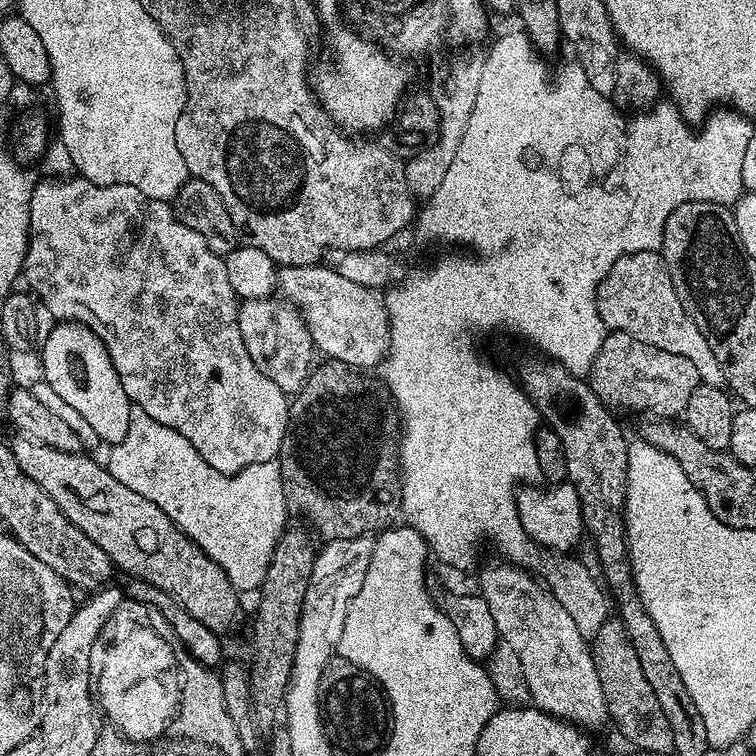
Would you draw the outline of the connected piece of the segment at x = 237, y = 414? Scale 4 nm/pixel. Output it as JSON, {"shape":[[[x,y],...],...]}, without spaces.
{"shape":[[[83,178],[52,179],[56,180],[44,180],[41,184],[37,183],[33,187],[30,198],[32,223],[22,276],[25,281],[28,279],[36,283],[35,299],[44,304],[46,310],[50,310],[50,314],[57,322],[75,322],[94,329],[110,354],[112,365],[122,386],[132,394],[145,392],[148,395],[148,401],[143,401],[142,407],[150,414],[150,418],[154,418],[154,422],[162,422],[162,426],[170,426],[170,430],[178,430],[178,434],[182,434],[182,438],[186,438],[186,442],[190,442],[190,446],[194,446],[194,450],[198,450],[198,454],[202,454],[202,458],[206,458],[206,462],[210,462],[214,470],[231,474],[246,470],[246,466],[277,459],[288,429],[290,400],[286,393],[278,390],[278,386],[274,386],[274,382],[270,382],[270,378],[266,378],[266,374],[262,374],[262,370],[258,370],[258,366],[254,366],[250,354],[246,354],[246,346],[242,342],[242,330],[238,330],[238,314],[240,313],[238,298],[234,294],[234,286],[230,286],[224,257],[214,254],[214,250],[206,246],[202,234],[190,230],[190,226],[180,221],[171,203],[150,198],[142,194],[142,190],[134,190],[134,186],[121,184],[98,186]]]}

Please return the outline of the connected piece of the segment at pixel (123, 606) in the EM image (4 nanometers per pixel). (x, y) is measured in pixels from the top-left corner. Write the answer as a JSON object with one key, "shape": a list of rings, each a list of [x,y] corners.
{"shape":[[[125,599],[110,614],[92,650],[94,696],[99,711],[106,720],[108,715],[112,723],[109,725],[127,740],[161,739],[180,710],[182,680],[176,677],[177,649],[171,639],[164,637],[164,632],[164,619],[158,610],[137,600]]]}

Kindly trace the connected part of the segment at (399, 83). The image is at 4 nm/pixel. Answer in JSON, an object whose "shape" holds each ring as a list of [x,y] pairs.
{"shape":[[[344,28],[332,36],[332,56],[336,59],[336,69],[314,80],[314,91],[329,118],[348,134],[379,133],[391,125],[406,96],[404,83],[408,80],[396,60],[384,48]]]}

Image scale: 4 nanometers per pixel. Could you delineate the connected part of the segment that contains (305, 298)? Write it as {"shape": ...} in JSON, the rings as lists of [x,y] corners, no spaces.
{"shape":[[[323,263],[284,266],[278,272],[278,292],[302,314],[310,330],[315,351],[328,360],[337,360],[353,370],[375,369],[388,354],[388,311],[373,289],[342,278]]]}

